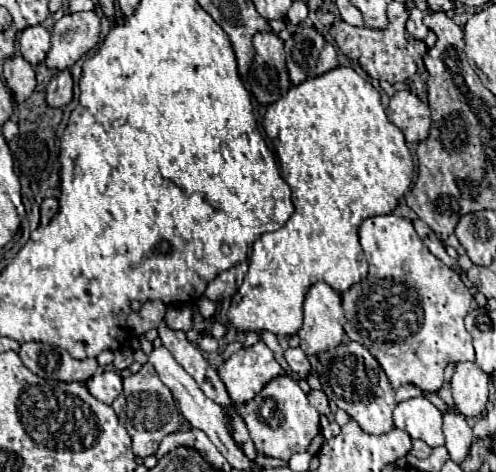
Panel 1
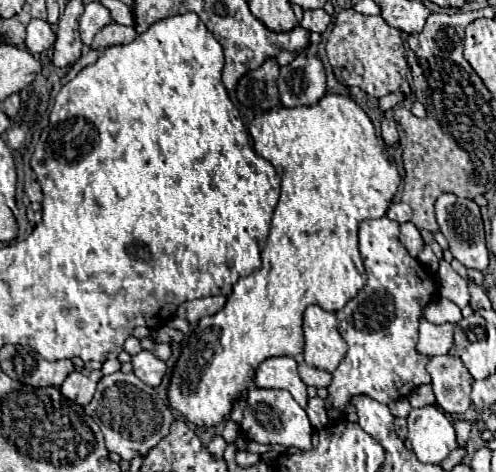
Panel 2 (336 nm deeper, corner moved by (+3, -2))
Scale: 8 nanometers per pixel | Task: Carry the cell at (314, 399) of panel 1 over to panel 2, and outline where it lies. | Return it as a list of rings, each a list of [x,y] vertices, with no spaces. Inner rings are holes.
[[[315,396],[315,398],[309,399],[309,404],[307,404],[305,411],[309,417],[311,424],[313,424],[315,428],[321,428],[321,426],[325,426],[325,424],[327,424],[325,402],[323,402],[319,396]]]

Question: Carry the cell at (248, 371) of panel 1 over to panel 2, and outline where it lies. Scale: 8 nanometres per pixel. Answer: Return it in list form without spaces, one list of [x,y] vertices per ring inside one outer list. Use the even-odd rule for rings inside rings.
[[[291,356],[267,358],[259,364],[253,378],[257,388],[283,388],[305,408],[307,406],[307,386],[297,374],[297,362]]]

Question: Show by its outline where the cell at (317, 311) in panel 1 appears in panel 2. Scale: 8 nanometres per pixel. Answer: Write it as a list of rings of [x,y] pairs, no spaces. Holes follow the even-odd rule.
[[[313,304],[303,314],[303,332],[305,332],[305,362],[325,372],[333,372],[347,352],[337,330],[337,318],[333,312],[323,310]]]

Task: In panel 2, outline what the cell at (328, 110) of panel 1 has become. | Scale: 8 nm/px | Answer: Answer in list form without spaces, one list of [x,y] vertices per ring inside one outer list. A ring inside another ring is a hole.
[[[325,94],[313,106],[269,110],[251,122],[249,134],[255,152],[271,162],[281,176],[281,198],[261,252],[261,266],[237,280],[223,310],[199,320],[195,338],[191,334],[171,374],[169,404],[197,426],[223,422],[233,402],[253,384],[253,372],[265,358],[295,356],[303,350],[301,316],[307,306],[317,302],[323,310],[337,312],[365,286],[367,276],[357,246],[357,224],[365,218],[383,218],[401,182],[395,162],[375,134],[373,122],[355,100],[343,94]]]

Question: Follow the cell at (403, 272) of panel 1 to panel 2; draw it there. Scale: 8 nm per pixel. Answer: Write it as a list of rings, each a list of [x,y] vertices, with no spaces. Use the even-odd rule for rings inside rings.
[[[387,216],[377,220],[363,220],[359,226],[359,250],[365,262],[367,284],[351,298],[341,310],[335,312],[339,320],[339,332],[347,342],[347,354],[331,374],[329,394],[333,406],[343,410],[355,394],[367,394],[381,404],[389,404],[401,396],[407,396],[413,388],[429,384],[431,376],[425,366],[431,360],[417,352],[419,320],[425,316],[427,304],[435,298],[425,288],[419,276],[421,264],[413,258],[399,240],[399,222]]]

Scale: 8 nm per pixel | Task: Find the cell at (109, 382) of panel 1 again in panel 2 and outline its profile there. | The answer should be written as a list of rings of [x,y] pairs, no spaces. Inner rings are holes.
[[[71,372],[61,384],[61,394],[81,406],[87,406],[95,394],[95,382],[91,382],[83,372]]]

